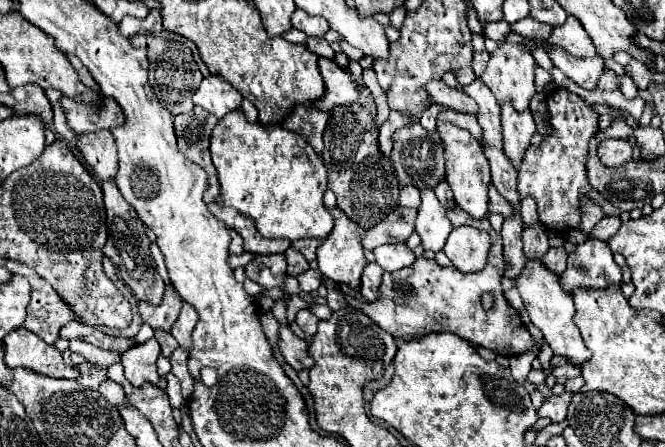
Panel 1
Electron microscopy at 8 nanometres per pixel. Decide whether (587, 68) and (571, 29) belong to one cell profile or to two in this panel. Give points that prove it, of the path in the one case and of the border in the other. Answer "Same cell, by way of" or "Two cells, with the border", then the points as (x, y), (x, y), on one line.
Two cells, with the border (546, 41), (552, 48), (564, 49), (565, 51), (567, 51), (569, 55), (572, 55), (574, 58), (577, 59), (593, 58), (596, 57), (598, 54)

